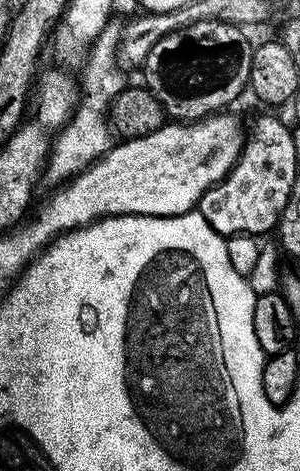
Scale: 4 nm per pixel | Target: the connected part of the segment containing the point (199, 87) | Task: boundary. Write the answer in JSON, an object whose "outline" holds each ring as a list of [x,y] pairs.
{"outline":[[[208,19],[192,23],[187,29],[189,47],[185,51],[185,63],[190,71],[181,71],[181,51],[173,47],[173,35],[155,41],[151,53],[143,64],[144,86],[161,102],[161,107],[170,120],[179,123],[195,123],[209,115],[224,112],[249,86],[251,57],[254,44],[235,23],[220,23]]]}

